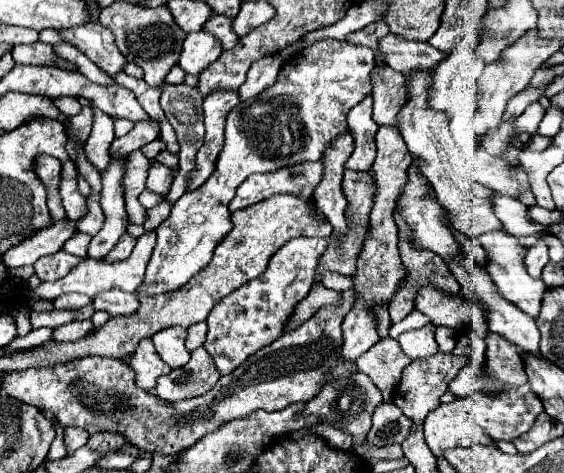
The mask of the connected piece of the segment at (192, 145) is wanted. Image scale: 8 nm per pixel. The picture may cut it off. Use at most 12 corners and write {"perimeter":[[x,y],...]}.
{"perimeter":[[163,84],[161,106],[177,132],[179,172],[165,196],[173,206],[205,140],[203,96]]}

